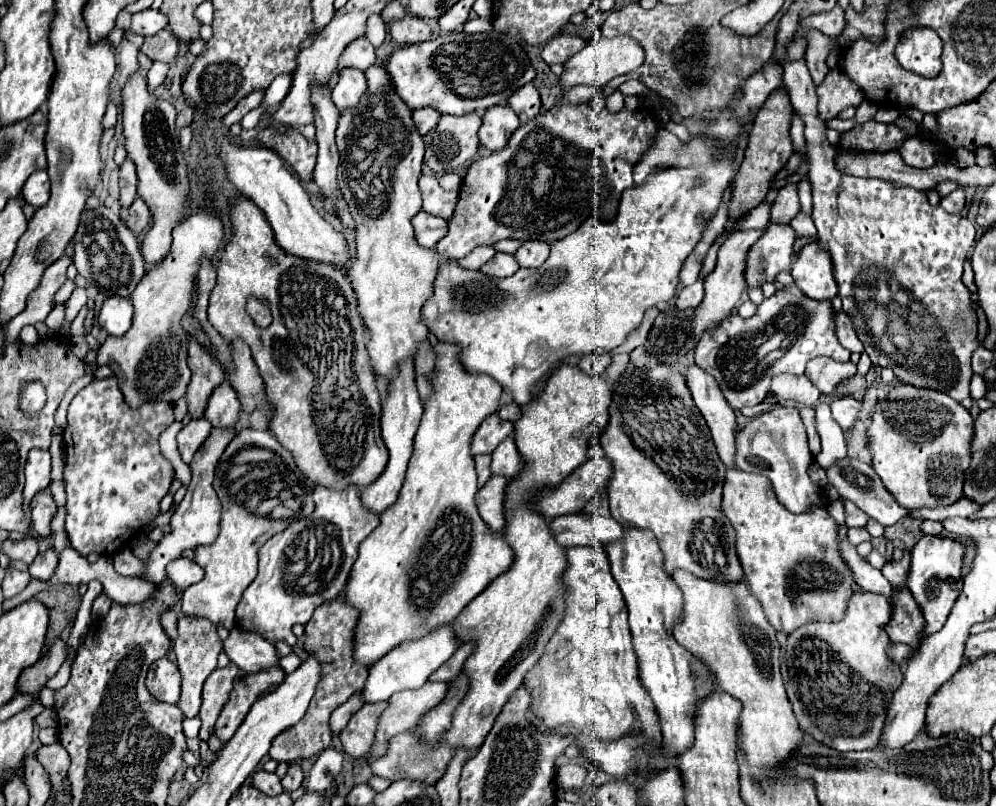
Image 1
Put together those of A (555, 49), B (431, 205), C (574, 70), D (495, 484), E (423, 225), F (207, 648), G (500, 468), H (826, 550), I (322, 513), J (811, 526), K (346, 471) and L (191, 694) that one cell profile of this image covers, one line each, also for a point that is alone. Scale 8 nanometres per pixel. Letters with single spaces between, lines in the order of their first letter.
A
B
C
D
E
F L
G
H J
I
K

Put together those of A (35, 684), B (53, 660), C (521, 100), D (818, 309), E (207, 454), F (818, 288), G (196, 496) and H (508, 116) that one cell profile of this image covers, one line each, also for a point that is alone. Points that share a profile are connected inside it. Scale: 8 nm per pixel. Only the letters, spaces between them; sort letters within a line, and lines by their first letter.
A B
C
D
E G
F
H

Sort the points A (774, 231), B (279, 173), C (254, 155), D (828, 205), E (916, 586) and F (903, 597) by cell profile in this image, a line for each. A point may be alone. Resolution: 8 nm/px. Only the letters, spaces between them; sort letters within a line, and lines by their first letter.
A
B C
D
E
F

